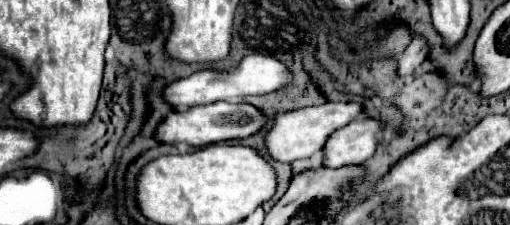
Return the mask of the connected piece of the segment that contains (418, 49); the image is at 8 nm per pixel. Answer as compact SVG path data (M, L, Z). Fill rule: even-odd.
M412 40L410 46L402 52L400 60L398 60L398 66L396 66L396 74L400 78L408 78L412 76L414 68L420 66L424 60L426 60L426 52L428 48L424 48L424 40Z

